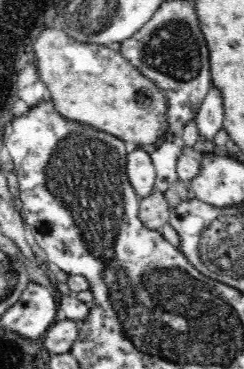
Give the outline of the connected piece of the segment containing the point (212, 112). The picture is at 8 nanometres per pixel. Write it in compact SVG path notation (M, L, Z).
M213 83L210 91L203 97L203 103L201 103L201 108L199 109L195 123L197 123L197 128L200 133L201 146L211 146L215 133L223 128L224 125L224 109L223 103L221 103L221 93L217 89L213 89Z

